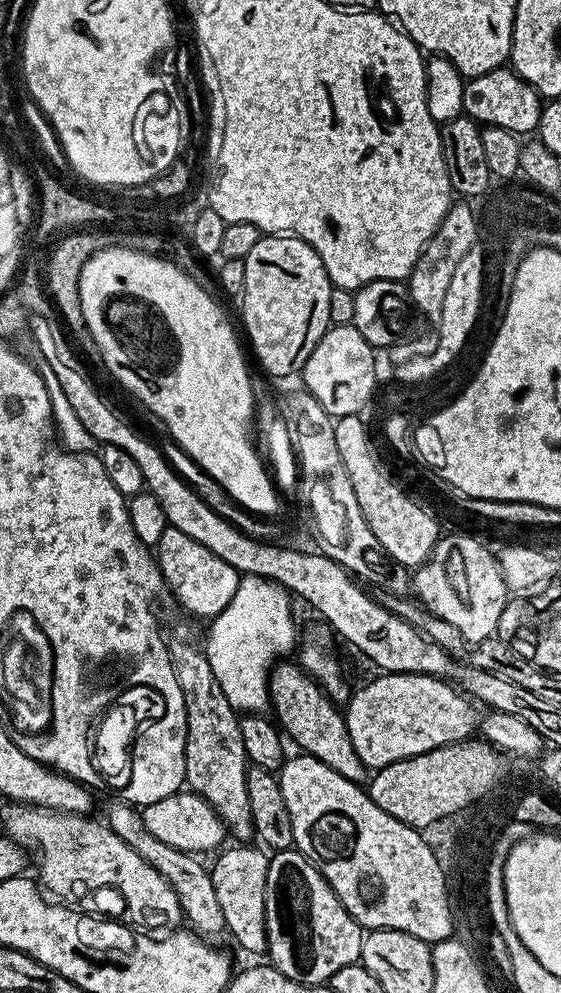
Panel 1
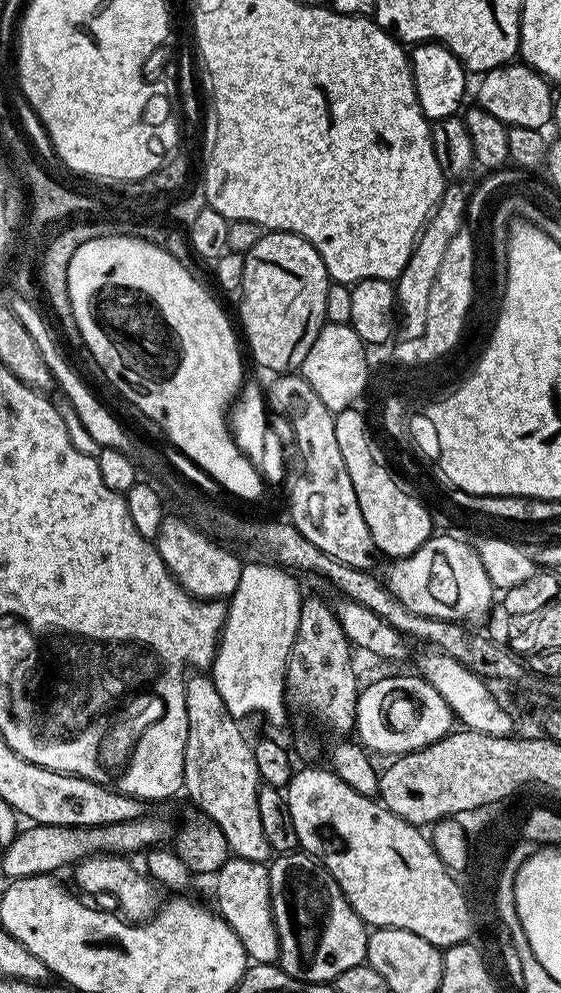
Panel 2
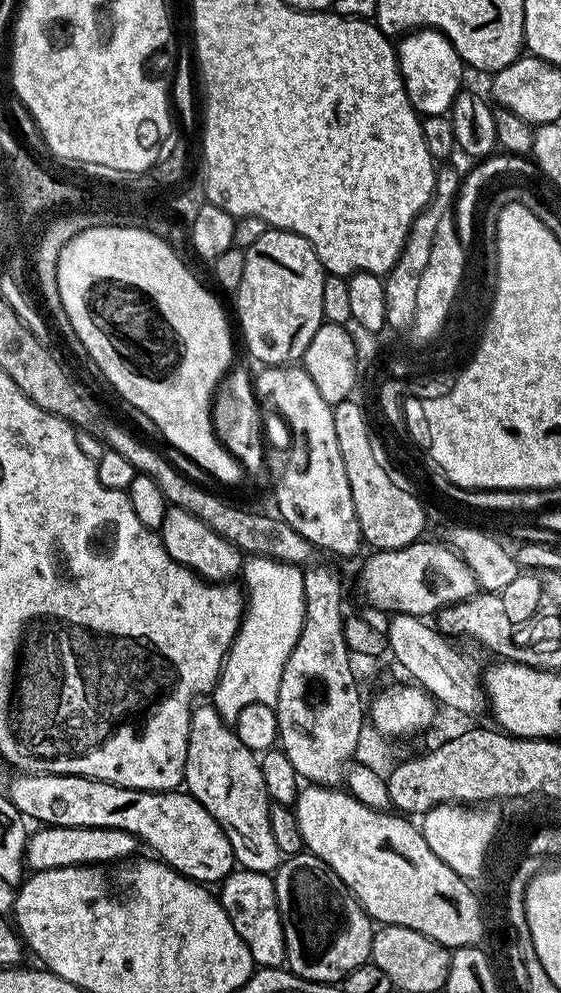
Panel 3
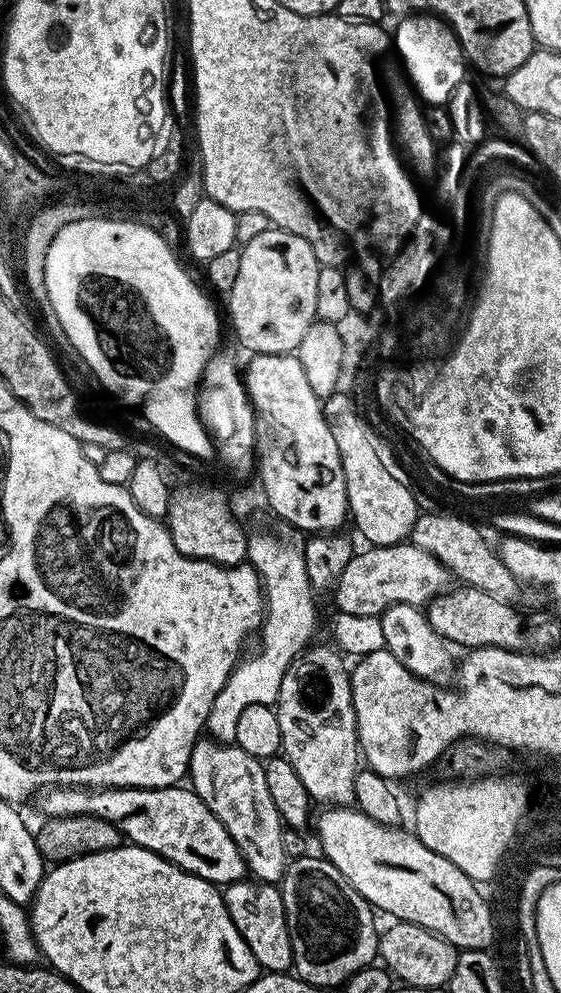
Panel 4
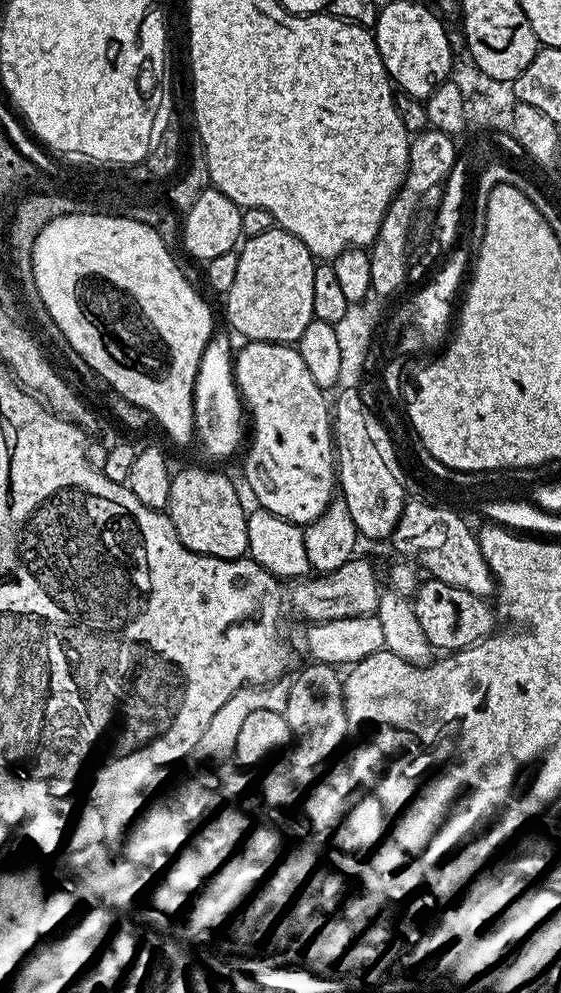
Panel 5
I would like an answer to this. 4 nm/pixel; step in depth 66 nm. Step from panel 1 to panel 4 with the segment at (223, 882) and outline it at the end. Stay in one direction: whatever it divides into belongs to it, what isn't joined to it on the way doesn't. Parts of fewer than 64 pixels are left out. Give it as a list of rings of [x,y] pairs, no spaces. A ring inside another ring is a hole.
[[[245,878],[227,889],[226,903],[238,934],[242,934],[246,946],[250,946],[250,954],[254,954],[261,969],[265,973],[287,973],[292,968],[292,947],[281,889],[275,884],[261,884]]]

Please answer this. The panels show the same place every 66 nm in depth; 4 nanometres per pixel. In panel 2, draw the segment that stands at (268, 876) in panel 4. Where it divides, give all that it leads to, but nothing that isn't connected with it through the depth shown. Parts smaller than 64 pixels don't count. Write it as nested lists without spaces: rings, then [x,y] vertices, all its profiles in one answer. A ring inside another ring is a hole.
[[[192,674],[184,681],[186,694],[186,714],[188,715],[188,733],[186,734],[186,750],[184,751],[184,787],[183,791],[201,808],[207,819],[214,821],[226,834],[226,842],[232,856],[241,856],[250,862],[267,861],[270,849],[266,842],[266,834],[262,830],[262,822],[258,818],[258,790],[261,786],[258,766],[254,762],[252,744],[240,733],[237,717],[226,710],[226,702],[222,702],[222,694],[214,686],[211,675]]]

